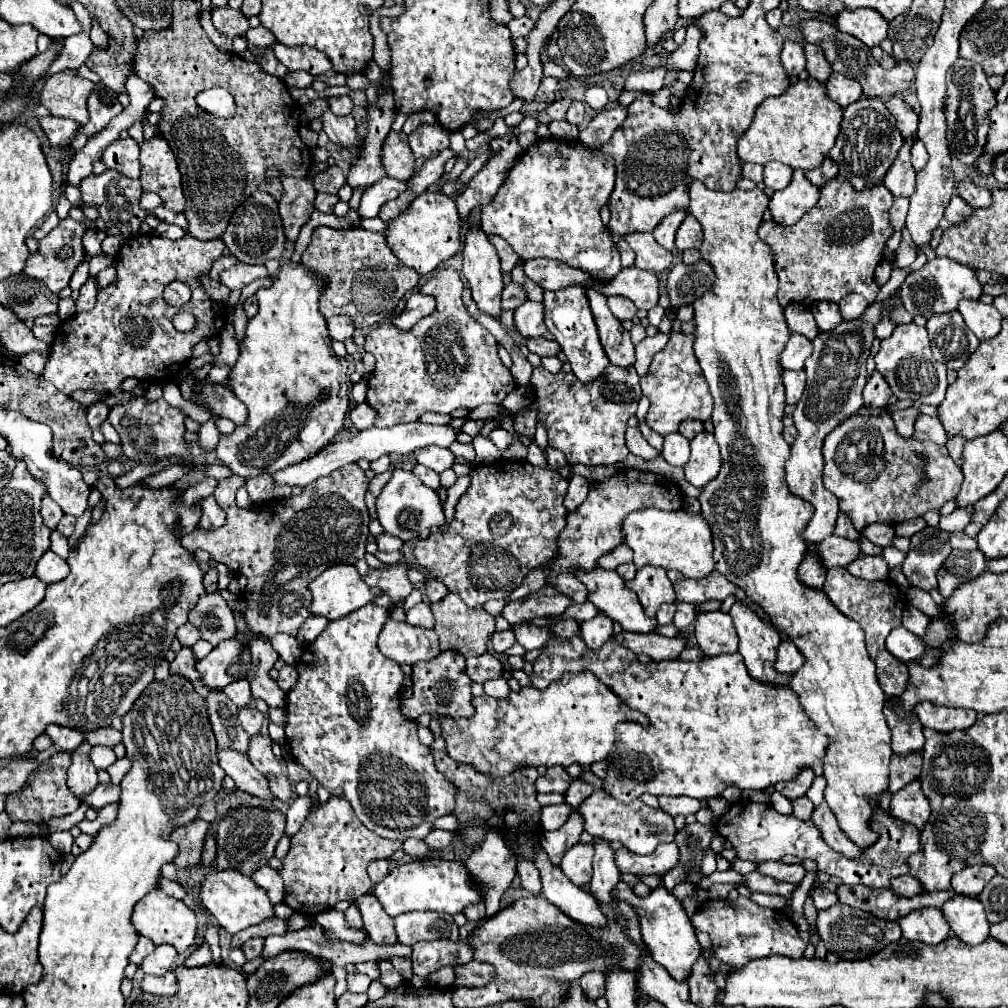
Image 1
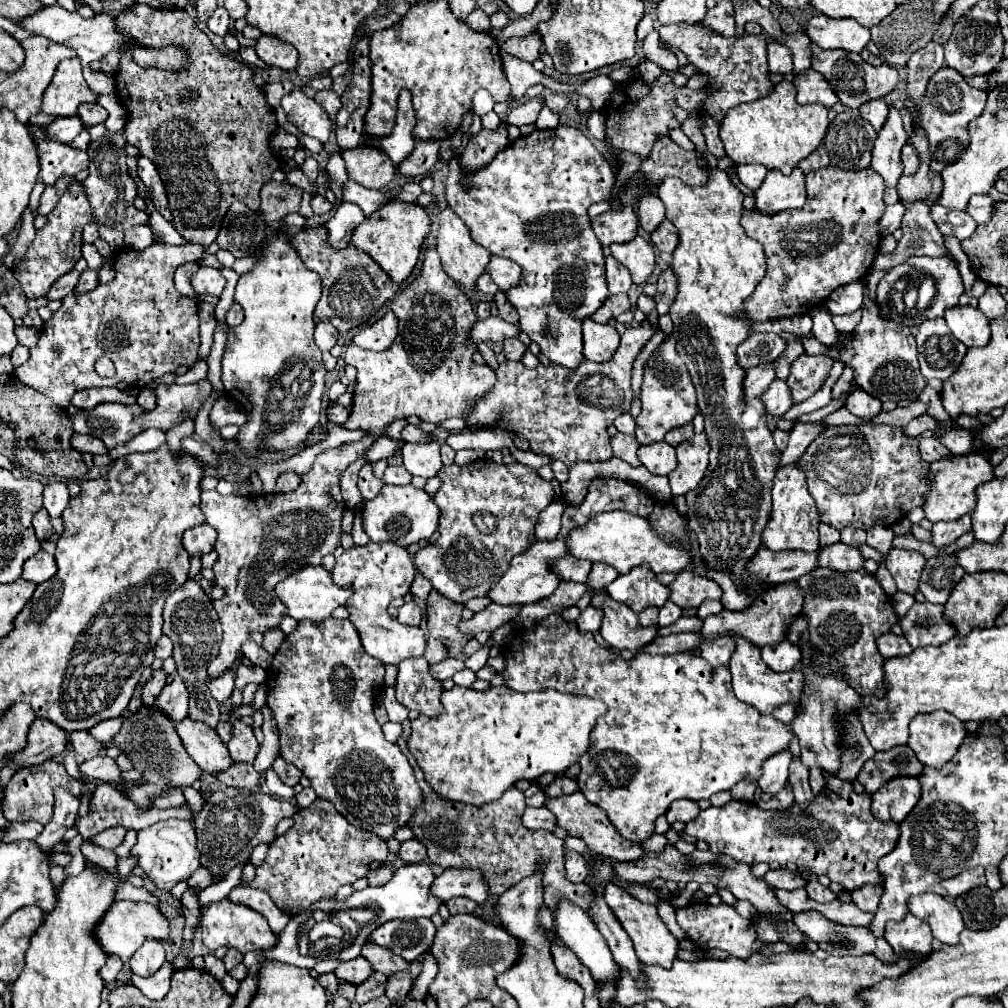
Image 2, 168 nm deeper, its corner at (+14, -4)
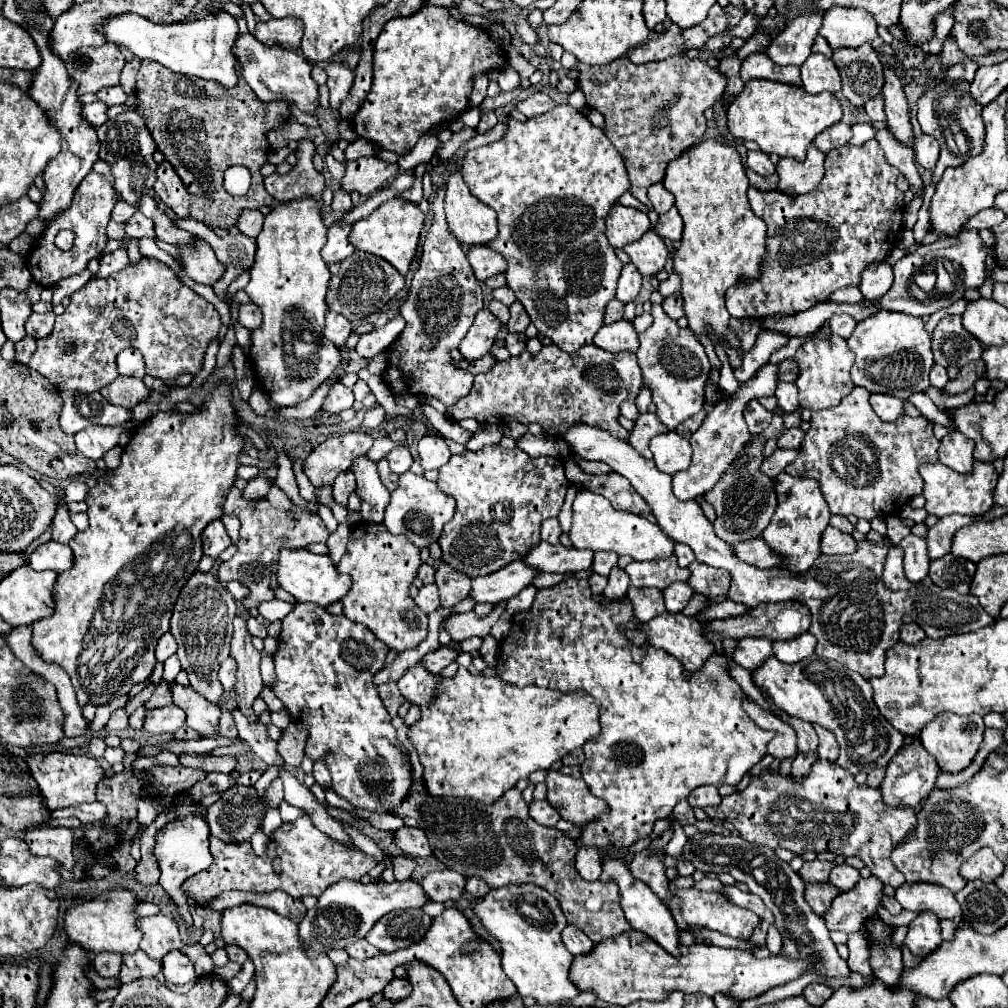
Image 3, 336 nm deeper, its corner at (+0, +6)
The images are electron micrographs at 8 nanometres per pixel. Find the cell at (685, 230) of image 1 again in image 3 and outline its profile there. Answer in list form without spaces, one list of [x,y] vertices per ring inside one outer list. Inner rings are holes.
[[[672,207],[668,213],[658,217],[656,233],[660,237],[666,237],[670,241],[680,241],[682,239],[682,229],[684,229],[684,223],[682,223],[682,217],[680,217],[676,207]]]

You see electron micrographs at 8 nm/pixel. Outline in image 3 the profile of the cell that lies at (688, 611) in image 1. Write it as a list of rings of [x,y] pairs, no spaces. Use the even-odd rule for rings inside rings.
[[[674,583],[670,587],[664,589],[664,601],[666,601],[666,609],[672,613],[678,613],[686,607],[686,603],[690,601],[690,597],[694,595],[694,591],[690,589],[688,583]]]

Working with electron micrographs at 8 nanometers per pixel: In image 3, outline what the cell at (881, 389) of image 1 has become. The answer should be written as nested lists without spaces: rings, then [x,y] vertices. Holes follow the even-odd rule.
[[[872,393],[870,395],[870,405],[874,413],[882,421],[894,421],[898,415],[902,415],[902,405],[904,401],[894,397],[894,395],[884,395],[884,393]]]

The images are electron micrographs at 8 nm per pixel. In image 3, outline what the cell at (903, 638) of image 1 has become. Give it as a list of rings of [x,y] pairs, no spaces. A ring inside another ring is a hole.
[[[916,623],[902,625],[902,629],[900,629],[900,641],[904,641],[904,643],[918,643],[924,637],[926,637],[926,633]]]

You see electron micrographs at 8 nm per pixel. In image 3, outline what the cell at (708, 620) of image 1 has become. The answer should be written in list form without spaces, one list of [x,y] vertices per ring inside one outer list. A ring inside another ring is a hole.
[[[742,637],[736,643],[732,659],[740,667],[752,671],[752,669],[756,669],[760,665],[760,661],[764,661],[770,655],[774,655],[772,653],[772,641],[758,639],[758,637]]]

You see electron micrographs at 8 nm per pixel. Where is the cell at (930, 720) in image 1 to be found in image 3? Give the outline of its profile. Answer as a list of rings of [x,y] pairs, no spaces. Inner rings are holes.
[[[940,713],[938,717],[934,717],[930,721],[930,725],[926,725],[926,729],[922,729],[920,741],[922,741],[924,749],[938,761],[942,771],[956,773],[956,771],[962,771],[966,765],[970,765],[970,761],[978,753],[984,729],[986,727],[984,727],[980,715],[964,717],[964,715],[956,715],[956,713]]]

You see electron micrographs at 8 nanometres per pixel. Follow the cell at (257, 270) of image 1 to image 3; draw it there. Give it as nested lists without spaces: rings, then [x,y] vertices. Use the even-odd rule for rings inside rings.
[[[196,239],[196,247],[188,249],[188,247],[178,247],[184,267],[186,267],[186,275],[190,279],[194,279],[196,283],[202,285],[214,285],[226,271],[226,265],[222,265],[214,251],[210,249],[210,245],[204,239]]]

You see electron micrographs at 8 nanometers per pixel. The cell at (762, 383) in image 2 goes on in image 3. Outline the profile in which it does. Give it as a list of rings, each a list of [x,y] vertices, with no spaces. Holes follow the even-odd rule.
[[[766,363],[754,373],[752,379],[742,383],[738,387],[738,391],[728,401],[720,401],[716,407],[710,409],[710,413],[706,415],[700,429],[694,431],[692,437],[690,437],[690,445],[692,445],[690,467],[686,471],[674,473],[674,495],[678,499],[686,501],[686,499],[700,497],[702,493],[706,493],[708,489],[712,489],[716,485],[716,481],[728,469],[728,465],[736,459],[736,455],[742,453],[742,445],[746,445],[746,441],[752,437],[748,427],[746,427],[746,421],[742,417],[744,407],[752,399],[772,397],[774,391],[776,391],[776,385],[778,385],[778,365]]]

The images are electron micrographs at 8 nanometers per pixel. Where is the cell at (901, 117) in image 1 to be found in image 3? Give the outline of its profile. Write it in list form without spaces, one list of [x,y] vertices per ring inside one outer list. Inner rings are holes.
[[[882,95],[874,97],[872,101],[868,101],[864,105],[864,111],[868,113],[868,117],[874,121],[874,123],[884,123],[886,121],[886,113],[884,113],[884,99]]]

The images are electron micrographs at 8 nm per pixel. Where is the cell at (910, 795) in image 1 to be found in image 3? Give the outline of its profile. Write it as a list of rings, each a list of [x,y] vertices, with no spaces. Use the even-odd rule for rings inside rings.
[[[914,741],[912,745],[902,747],[896,753],[896,757],[888,763],[886,777],[884,777],[882,785],[880,785],[882,799],[884,799],[886,805],[892,805],[892,807],[906,805],[906,807],[916,809],[928,797],[928,793],[934,789],[938,775],[940,775],[940,767],[934,761],[934,757],[930,757],[930,753],[926,753],[926,749],[922,749],[920,741]]]

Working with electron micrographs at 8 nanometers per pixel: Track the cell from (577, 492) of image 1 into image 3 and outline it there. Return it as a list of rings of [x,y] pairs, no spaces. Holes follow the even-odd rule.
[[[550,517],[542,523],[542,541],[556,545],[558,539],[560,539],[560,533],[562,533],[562,529],[560,529],[560,523],[558,523],[558,517]]]

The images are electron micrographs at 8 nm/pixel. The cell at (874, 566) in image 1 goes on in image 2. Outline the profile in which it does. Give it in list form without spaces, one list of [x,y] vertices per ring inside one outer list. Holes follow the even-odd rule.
[[[842,541],[818,549],[818,567],[828,567],[834,571],[856,571],[864,563],[856,547]]]

